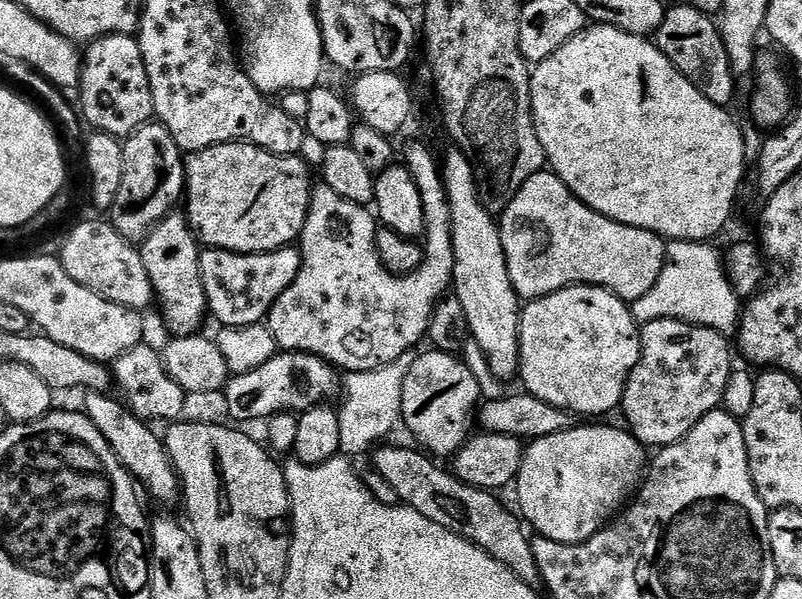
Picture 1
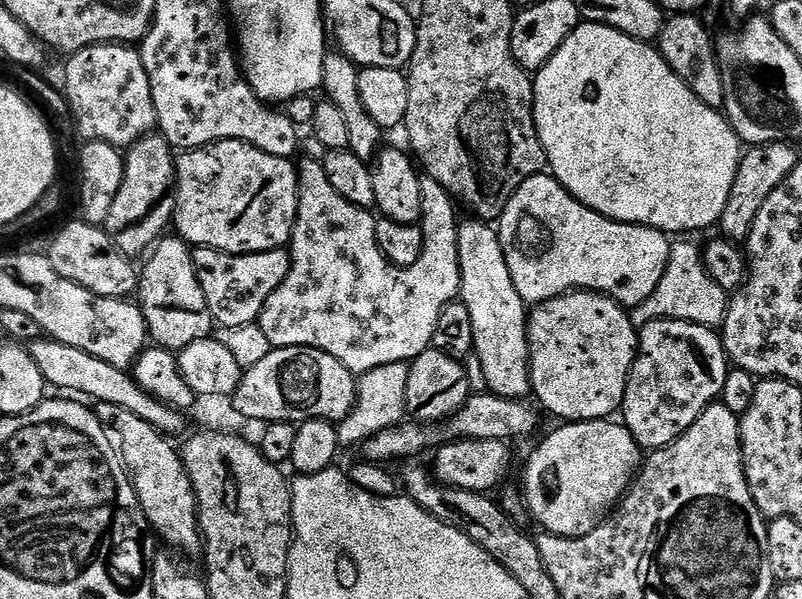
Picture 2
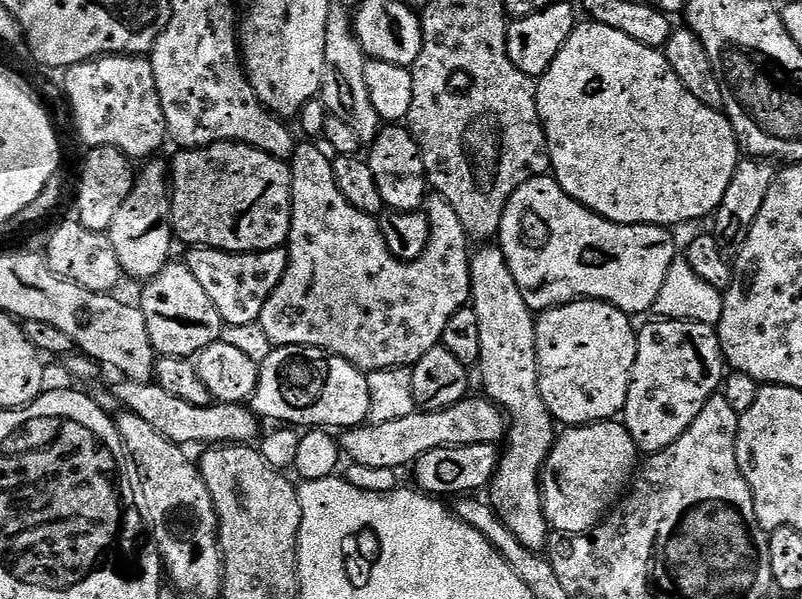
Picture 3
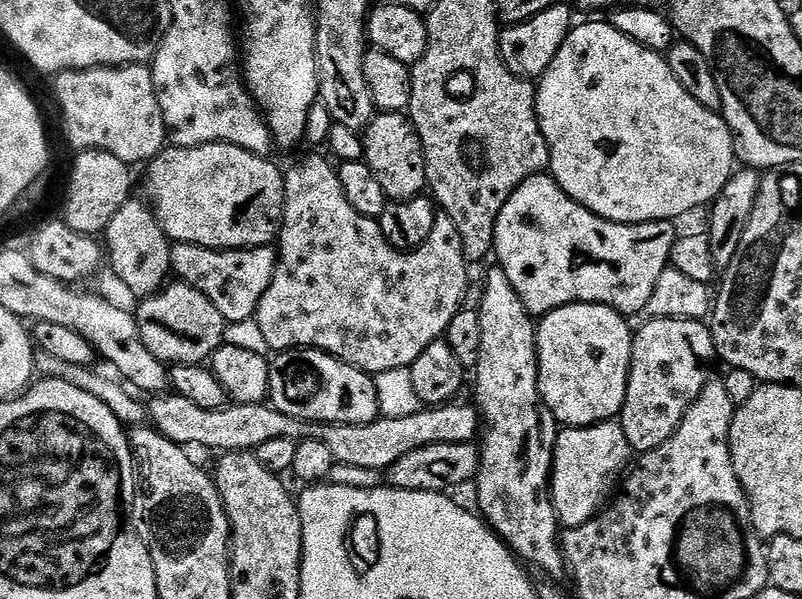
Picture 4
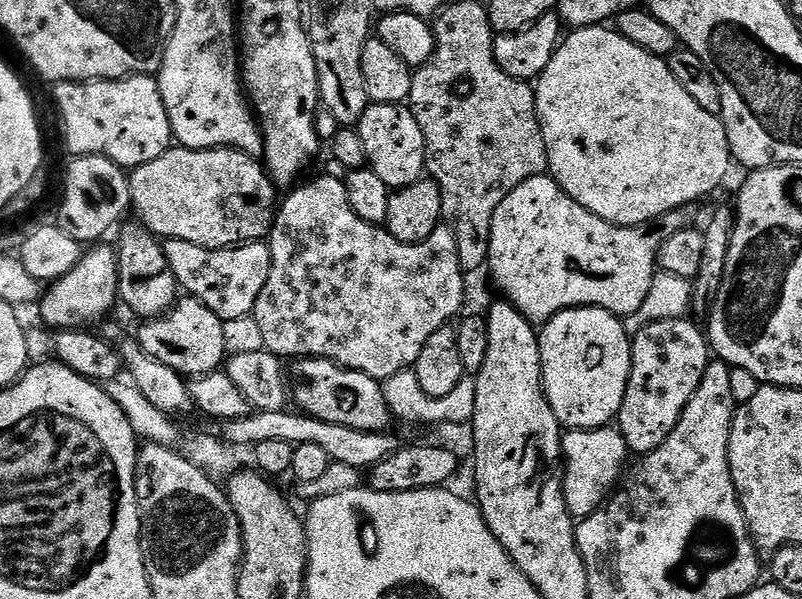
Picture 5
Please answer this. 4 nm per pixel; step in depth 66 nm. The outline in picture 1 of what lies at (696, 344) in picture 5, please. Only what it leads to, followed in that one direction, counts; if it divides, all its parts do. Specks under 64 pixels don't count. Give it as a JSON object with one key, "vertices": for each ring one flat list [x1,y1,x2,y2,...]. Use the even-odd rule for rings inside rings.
{"vertices":[[659,320,643,325,640,333,640,361,630,374,624,387,622,413,628,419,627,431,645,449,659,450,678,442,706,414,717,411,723,405,726,382,734,370,732,352,728,349,729,337,697,324,687,324,681,320]]}

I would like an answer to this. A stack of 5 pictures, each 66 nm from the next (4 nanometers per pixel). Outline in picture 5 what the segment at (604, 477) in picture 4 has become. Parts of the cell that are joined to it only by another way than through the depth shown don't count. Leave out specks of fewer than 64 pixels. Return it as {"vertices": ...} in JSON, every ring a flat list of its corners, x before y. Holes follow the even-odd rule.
{"vertices":[[615,427,568,430,563,433,562,483,566,506,572,511,573,517,589,516,602,507,609,499,610,493,617,487,616,479,619,478,620,471,628,459,630,459,628,443]]}

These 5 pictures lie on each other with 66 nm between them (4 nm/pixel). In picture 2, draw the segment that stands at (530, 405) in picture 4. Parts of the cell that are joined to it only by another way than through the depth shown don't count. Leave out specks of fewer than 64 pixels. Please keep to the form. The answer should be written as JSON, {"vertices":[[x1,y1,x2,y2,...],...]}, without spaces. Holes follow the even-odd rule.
{"vertices":[[468,218,465,224,463,221,458,227,458,262,459,299,470,310,474,326,474,359,482,362,482,374,486,374,488,391,502,398,524,400,532,392,532,358,528,350,530,312,518,290,514,290,514,278,510,278,510,266,506,266,506,254,502,250,499,231,491,223,475,218]]}

